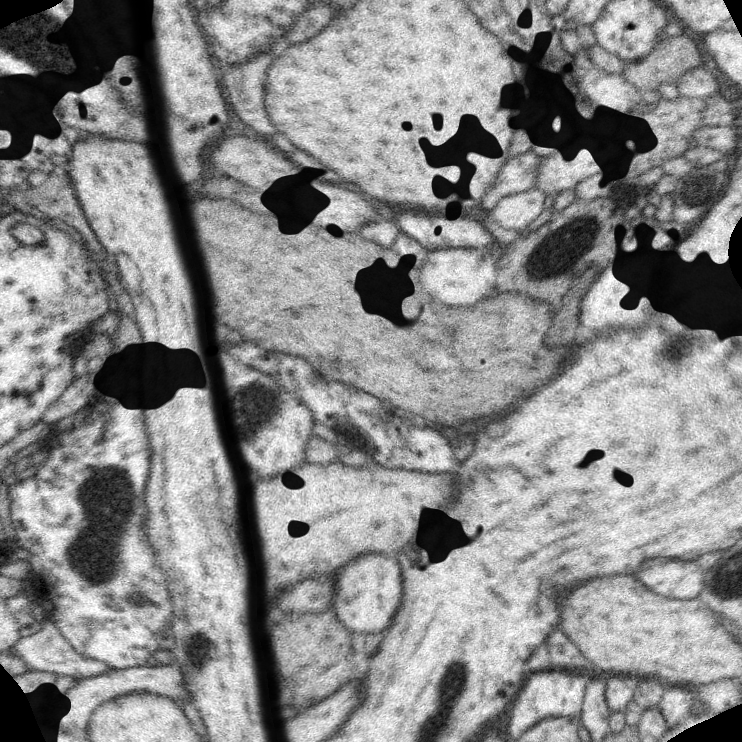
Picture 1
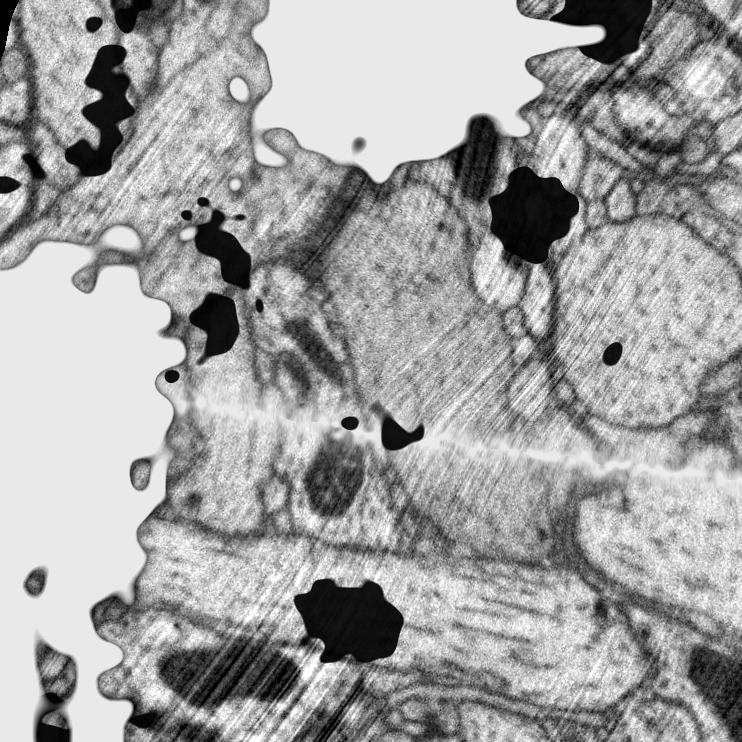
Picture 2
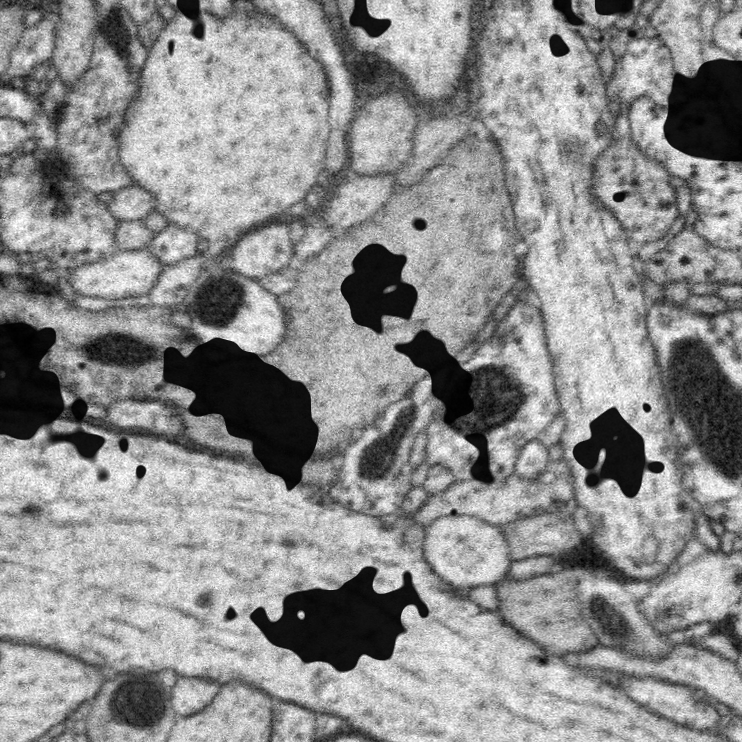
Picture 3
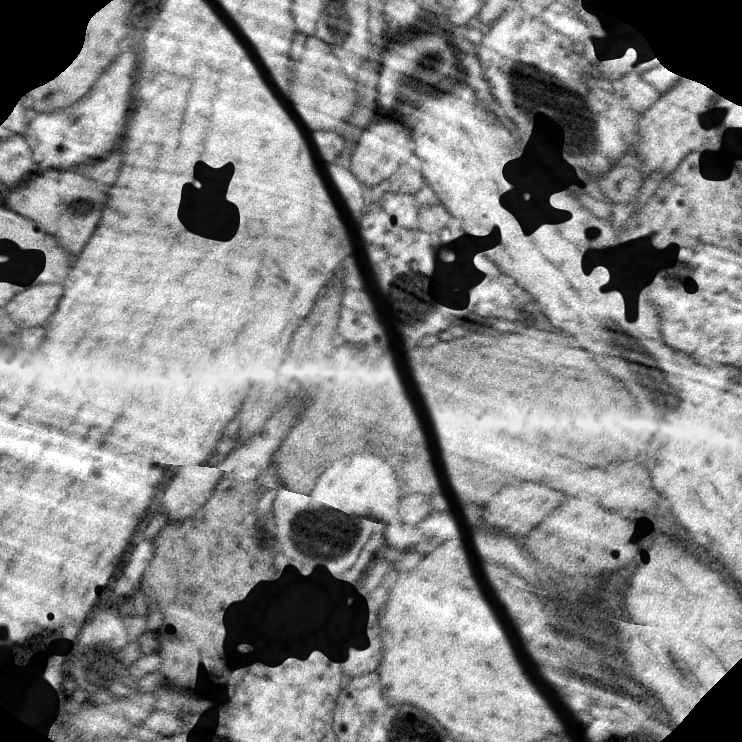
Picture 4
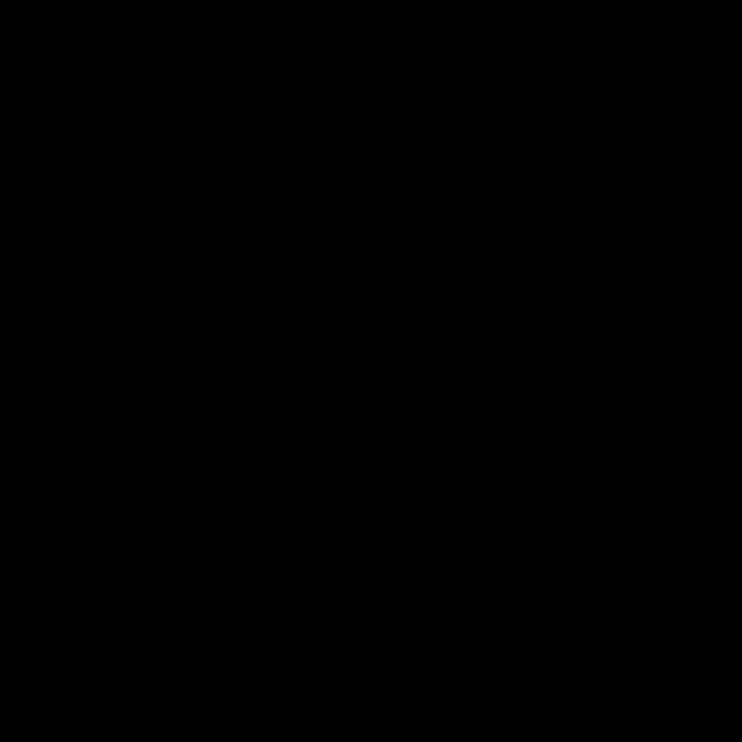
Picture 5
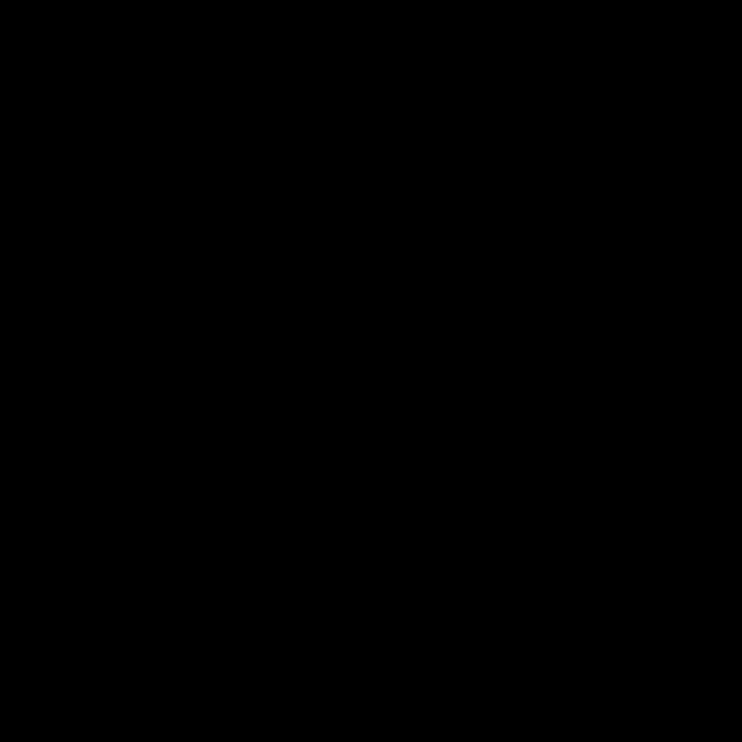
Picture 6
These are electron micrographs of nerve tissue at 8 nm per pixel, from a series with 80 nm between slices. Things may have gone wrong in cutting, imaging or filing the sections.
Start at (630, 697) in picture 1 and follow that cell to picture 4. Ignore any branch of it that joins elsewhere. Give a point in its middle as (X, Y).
(13, 157)

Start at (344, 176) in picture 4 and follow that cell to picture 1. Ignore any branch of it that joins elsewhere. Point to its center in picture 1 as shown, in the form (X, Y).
(367, 589)

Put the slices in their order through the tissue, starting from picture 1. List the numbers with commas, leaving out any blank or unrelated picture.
1, 2, 3, 4

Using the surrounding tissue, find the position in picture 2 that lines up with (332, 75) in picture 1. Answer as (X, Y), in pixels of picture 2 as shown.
(656, 370)

